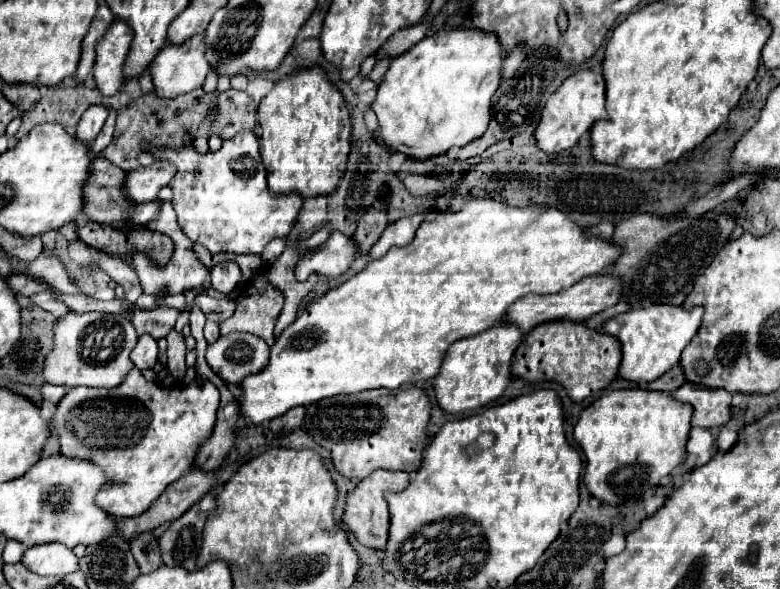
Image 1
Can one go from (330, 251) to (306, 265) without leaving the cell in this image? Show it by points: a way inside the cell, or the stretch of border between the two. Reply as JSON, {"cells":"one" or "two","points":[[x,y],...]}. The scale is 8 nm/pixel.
{"cells":"one","points":[[318,261]]}

